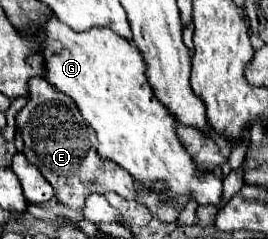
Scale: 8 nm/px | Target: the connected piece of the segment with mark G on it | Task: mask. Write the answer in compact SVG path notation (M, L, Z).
M54 16L20 36L44 58L44 78L56 90L68 94L78 104L82 118L96 130L102 158L114 160L138 182L164 180L170 186L164 198L190 194L198 204L220 202L222 180L214 174L196 172L192 158L176 136L176 120L156 98L146 78L142 54L132 42L106 28L74 32Z

